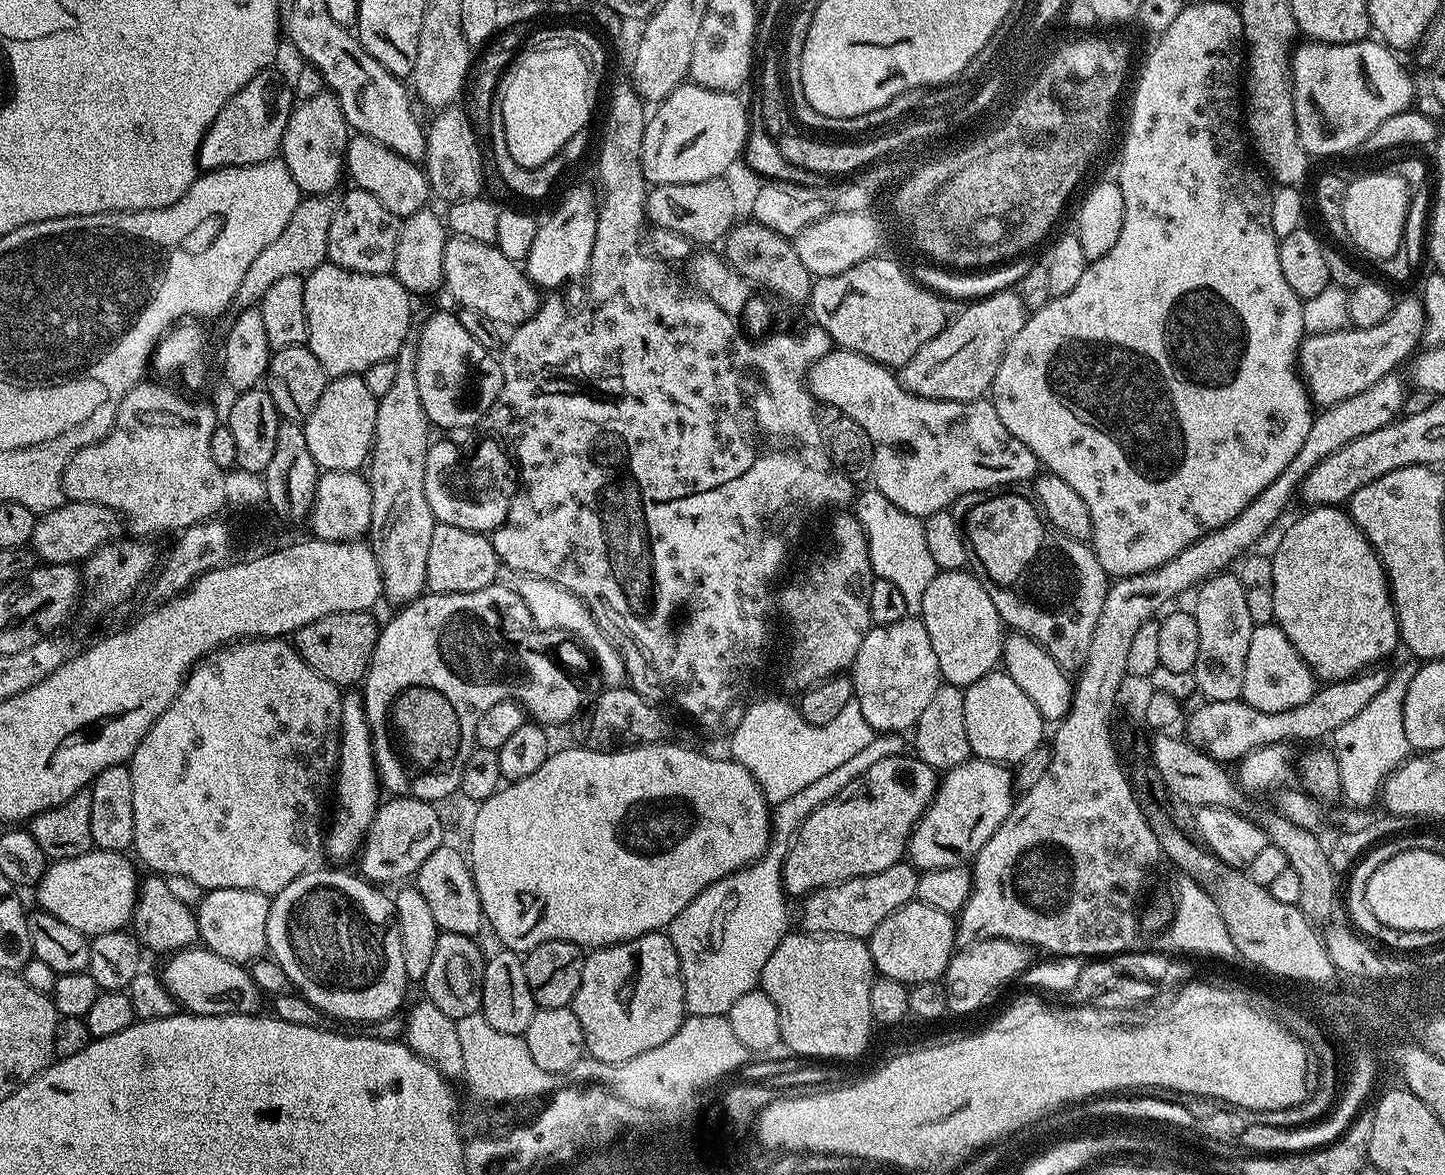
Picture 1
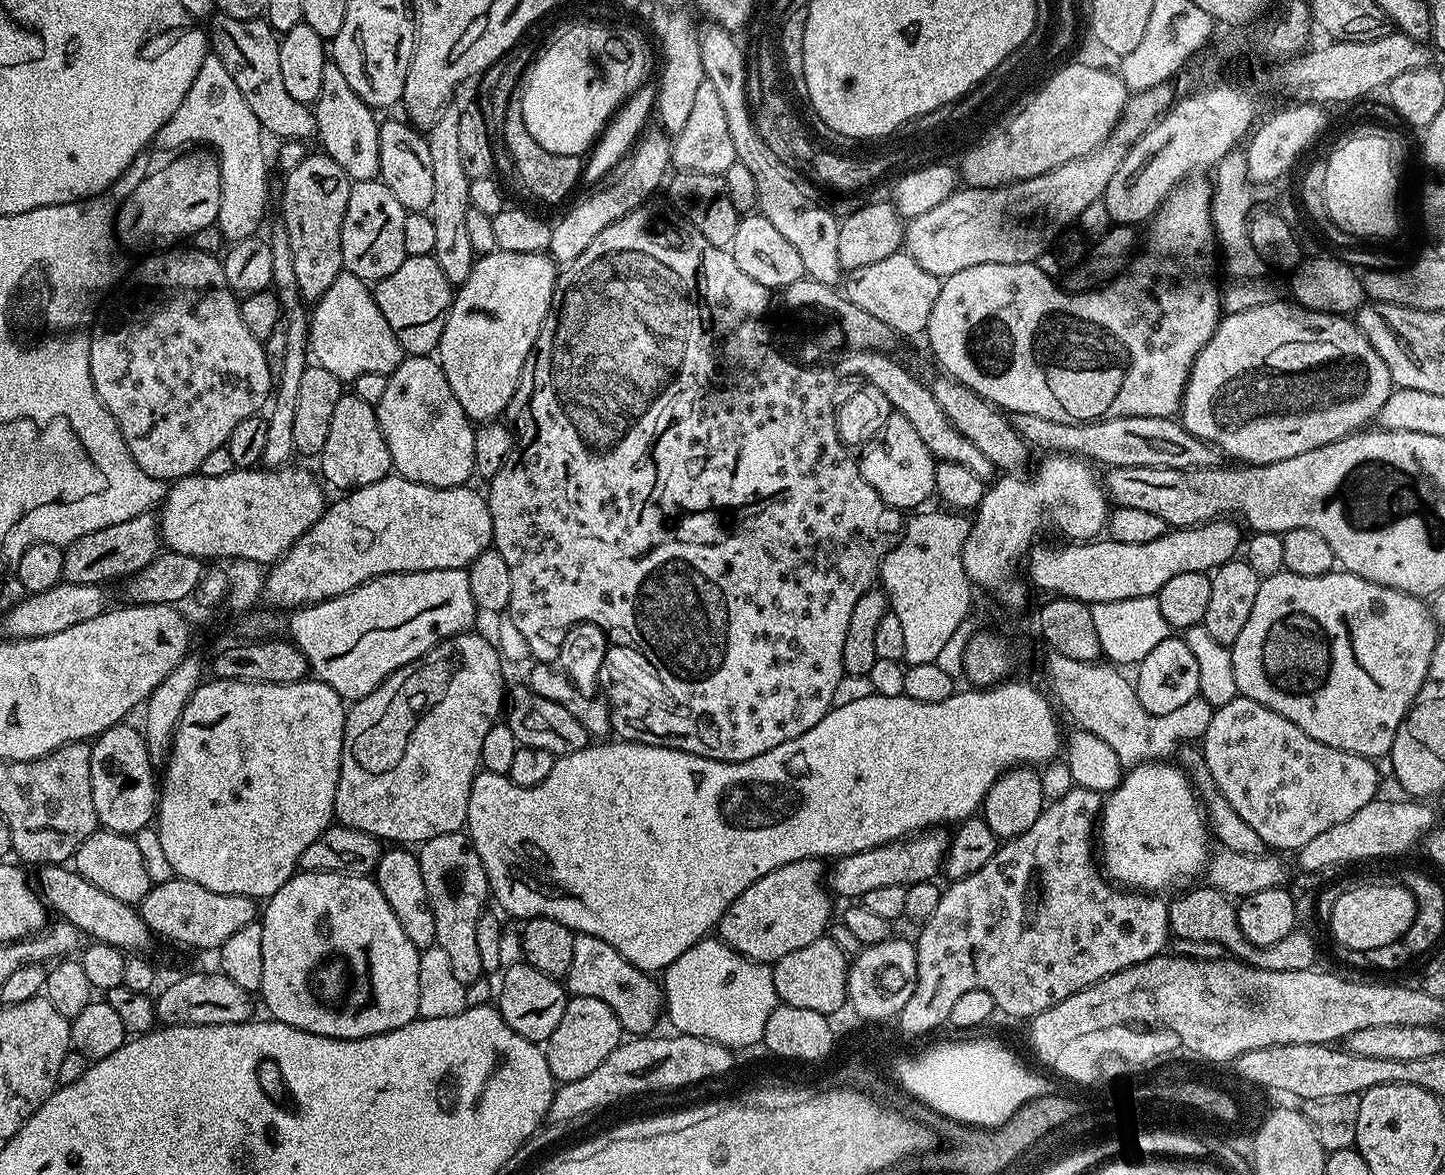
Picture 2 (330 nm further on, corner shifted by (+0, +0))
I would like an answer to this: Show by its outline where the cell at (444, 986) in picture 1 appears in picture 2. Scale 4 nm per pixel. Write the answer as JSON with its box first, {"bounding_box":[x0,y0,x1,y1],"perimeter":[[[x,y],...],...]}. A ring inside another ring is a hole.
{"bounding_box":[418,831,490,986],"perimeter":[[[463,831],[430,838],[426,843],[419,845],[418,855],[422,870],[422,882],[426,882],[426,898],[430,898],[430,910],[434,914],[436,944],[442,950],[446,950],[446,955],[450,958],[458,982],[462,982],[465,986],[473,984],[479,976],[485,975],[482,957],[478,954],[478,918],[486,911],[484,903],[489,903],[490,889],[486,870],[482,866],[482,858],[478,858],[478,850],[474,850],[472,841]]]}

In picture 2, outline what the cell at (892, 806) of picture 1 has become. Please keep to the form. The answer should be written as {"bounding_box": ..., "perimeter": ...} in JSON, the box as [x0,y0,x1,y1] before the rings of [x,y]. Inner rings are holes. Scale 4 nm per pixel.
{"bounding_box":[718,859,834,966],"perimeter":[[[823,859],[799,860],[778,866],[778,870],[770,870],[770,874],[742,890],[728,912],[722,914],[718,925],[719,939],[738,954],[769,966],[786,958],[786,954],[794,954],[794,950],[802,950],[802,946],[810,946],[810,942],[825,935],[834,916],[833,897],[825,880],[826,864]]]}

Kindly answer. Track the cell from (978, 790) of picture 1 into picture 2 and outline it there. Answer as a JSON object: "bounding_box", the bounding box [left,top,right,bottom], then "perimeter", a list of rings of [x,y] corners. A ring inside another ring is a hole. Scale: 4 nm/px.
{"bounding_box":[826,826,949,902],"perimeter":[[[937,826],[919,833],[915,838],[896,840],[892,844],[862,850],[858,854],[837,856],[831,861],[826,872],[827,887],[837,897],[845,896],[848,902],[856,902],[864,897],[866,890],[899,884],[907,886],[923,880],[931,880],[937,875],[935,872],[941,871],[949,843],[949,833],[943,827]]]}

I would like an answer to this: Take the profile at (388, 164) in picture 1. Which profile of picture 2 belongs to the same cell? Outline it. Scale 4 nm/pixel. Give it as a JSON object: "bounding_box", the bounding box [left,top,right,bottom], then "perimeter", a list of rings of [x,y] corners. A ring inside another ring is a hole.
{"bounding_box":[314,62,381,180],"perimeter":[[[331,62],[325,63],[322,70],[322,90],[320,97],[314,105],[316,113],[316,136],[322,147],[323,155],[334,158],[342,170],[346,170],[349,180],[375,180],[380,175],[380,162],[378,160],[378,134],[380,133],[381,121],[376,120],[377,113],[368,107],[354,90],[350,90],[350,82],[346,82],[346,77],[342,75],[342,70]]]}

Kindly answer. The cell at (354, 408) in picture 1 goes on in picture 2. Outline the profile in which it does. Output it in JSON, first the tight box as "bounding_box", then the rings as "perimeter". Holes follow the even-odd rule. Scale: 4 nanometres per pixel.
{"bounding_box":[318,394,393,490],"perimeter":[[[341,394],[338,406],[334,406],[334,418],[330,418],[330,435],[326,438],[326,446],[320,451],[318,463],[319,475],[325,481],[328,479],[334,487],[344,488],[340,490],[370,486],[370,482],[378,482],[393,471],[390,450],[373,405],[362,402],[362,398],[357,396]]]}

